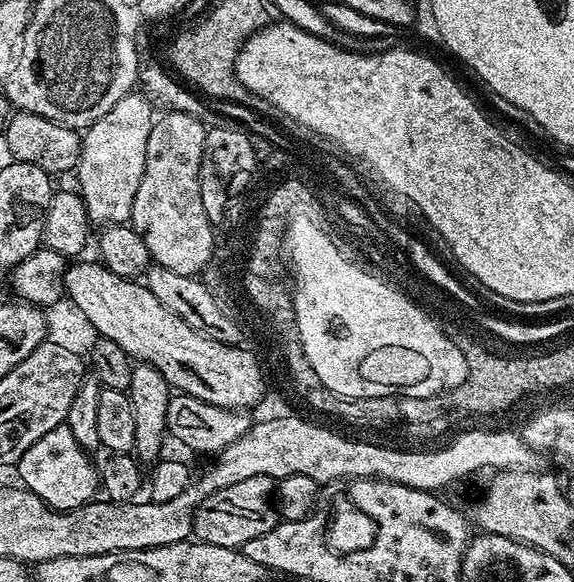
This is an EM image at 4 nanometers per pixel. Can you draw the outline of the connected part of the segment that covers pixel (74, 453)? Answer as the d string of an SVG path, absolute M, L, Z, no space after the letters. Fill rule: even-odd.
M57 425L48 431L48 435L40 435L40 439L36 439L36 443L32 443L16 462L18 477L22 480L19 482L53 509L78 509L95 500L100 493L100 469L90 462L90 457L91 454L76 443L76 435L72 435L69 425Z

